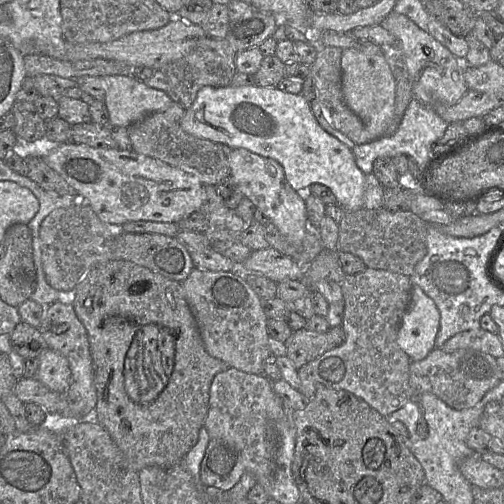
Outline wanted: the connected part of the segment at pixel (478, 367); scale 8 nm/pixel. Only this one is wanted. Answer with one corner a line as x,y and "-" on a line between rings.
434,348
424,359
412,361
409,368
413,398
431,393
456,410
474,407
500,381
496,358
471,349
445,352
442,348

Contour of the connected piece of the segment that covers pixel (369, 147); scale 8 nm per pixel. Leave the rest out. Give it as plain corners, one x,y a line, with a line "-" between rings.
413,98
401,120
396,132
391,136
380,137
369,143
356,145
352,148
356,165
366,175
372,173
373,163
378,158
393,158
398,155
412,157
419,172
432,155
432,148
436,141
444,135
449,123
444,121
434,109
422,105
418,100

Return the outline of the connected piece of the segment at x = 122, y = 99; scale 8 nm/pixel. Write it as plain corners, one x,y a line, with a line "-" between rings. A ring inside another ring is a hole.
131,75
102,77
106,84
104,103
109,113
109,122
128,128
144,116
166,110
173,101
167,92
147,86

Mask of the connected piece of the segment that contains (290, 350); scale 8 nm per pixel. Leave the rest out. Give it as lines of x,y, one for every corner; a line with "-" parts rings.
342,326
329,328
326,332
315,332
307,328
294,331
286,342
286,356
300,369
308,362
340,346
345,340

